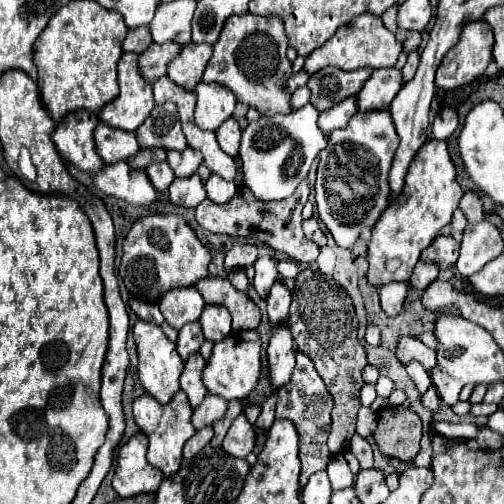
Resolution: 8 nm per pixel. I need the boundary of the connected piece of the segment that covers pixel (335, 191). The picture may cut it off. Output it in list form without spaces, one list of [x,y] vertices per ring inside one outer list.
[[[389,109],[359,111],[345,129],[329,135],[327,147],[319,153],[315,199],[321,221],[327,225],[339,247],[353,247],[363,229],[371,229],[389,205],[387,173],[399,145]]]

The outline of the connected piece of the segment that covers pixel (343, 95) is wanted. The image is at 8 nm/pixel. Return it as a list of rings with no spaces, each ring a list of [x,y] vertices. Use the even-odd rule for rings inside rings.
[[[325,67],[317,71],[307,87],[311,89],[311,103],[319,111],[327,111],[339,101],[347,99],[349,95],[357,95],[363,87],[363,83],[369,79],[373,69],[355,69],[355,71],[343,71],[337,67]]]

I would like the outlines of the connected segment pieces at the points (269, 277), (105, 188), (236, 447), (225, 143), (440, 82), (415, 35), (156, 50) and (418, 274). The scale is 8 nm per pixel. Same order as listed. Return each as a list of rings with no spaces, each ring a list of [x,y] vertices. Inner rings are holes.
[[[261,255],[255,263],[255,279],[253,279],[253,287],[261,299],[267,299],[269,289],[277,277],[279,277],[277,263],[269,255]]]
[[[125,161],[107,165],[93,177],[93,183],[105,195],[123,199],[131,205],[147,207],[159,199],[159,193],[153,189],[147,173],[143,169],[131,171]]]
[[[241,413],[233,425],[229,427],[227,435],[225,435],[225,441],[223,441],[223,449],[233,455],[233,457],[247,457],[253,447],[255,447],[255,439],[257,439],[257,433],[255,433],[255,427],[247,421],[245,413]]]
[[[231,117],[231,119],[227,119],[215,133],[217,133],[217,139],[219,139],[221,149],[223,149],[227,155],[237,157],[237,153],[239,153],[239,143],[241,143],[241,127],[239,127],[239,123]]]
[[[483,19],[467,23],[461,31],[459,43],[441,61],[435,85],[445,91],[451,91],[475,81],[487,69],[491,61],[491,49],[493,31],[489,23],[485,23]]]
[[[397,29],[397,33],[395,33],[395,37],[397,37],[397,41],[401,41],[403,43],[403,51],[413,51],[413,49],[417,49],[419,45],[421,45],[421,33],[419,31],[407,31],[407,29]]]
[[[153,43],[149,45],[141,55],[139,55],[139,69],[141,75],[149,81],[155,83],[159,77],[167,75],[167,65],[179,55],[181,45],[177,43]]]
[[[419,261],[415,265],[415,271],[411,275],[413,283],[415,285],[421,285],[421,287],[427,287],[431,281],[437,279],[437,273],[439,273],[439,265],[437,263],[427,263],[427,261]]]

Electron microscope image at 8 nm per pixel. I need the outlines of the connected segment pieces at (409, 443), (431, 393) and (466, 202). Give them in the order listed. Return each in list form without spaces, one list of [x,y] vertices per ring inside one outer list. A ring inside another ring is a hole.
[[[403,405],[381,409],[373,437],[385,457],[411,461],[419,453],[421,419]]]
[[[431,387],[423,397],[421,397],[421,403],[423,403],[423,407],[425,409],[429,409],[431,413],[437,413],[439,411],[439,395],[437,395],[437,389],[435,387]]]
[[[467,191],[463,195],[461,203],[459,203],[459,209],[463,211],[469,225],[475,225],[475,223],[483,221],[483,207],[481,207],[481,201],[479,201],[479,197],[475,193]]]

